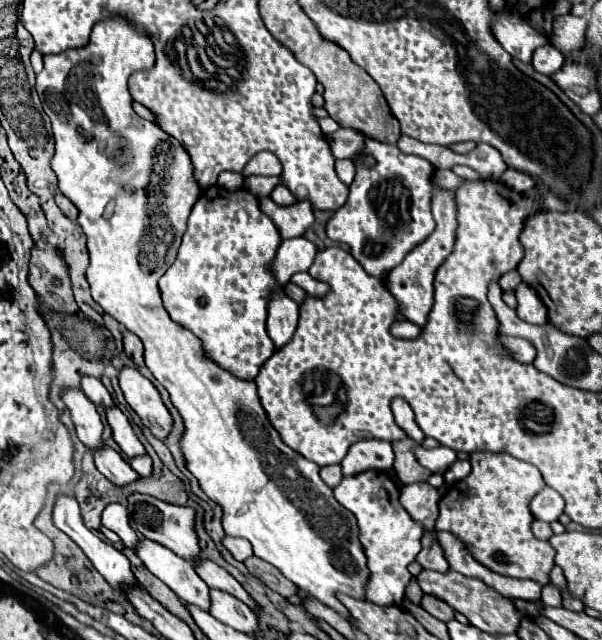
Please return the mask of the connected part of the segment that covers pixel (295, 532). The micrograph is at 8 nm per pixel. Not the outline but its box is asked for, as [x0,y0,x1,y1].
[36,17,370,623]

